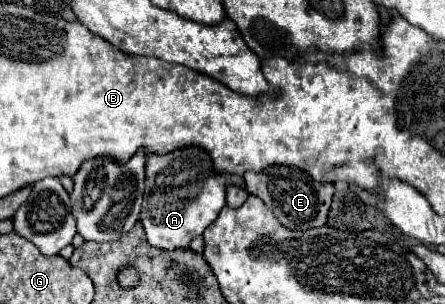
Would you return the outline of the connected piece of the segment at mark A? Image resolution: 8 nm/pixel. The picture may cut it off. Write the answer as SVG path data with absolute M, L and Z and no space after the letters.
M189 145L169 153L147 155L147 179L141 209L141 223L149 245L159 249L187 249L191 239L203 235L219 211L225 207L225 175L215 173L211 155L199 147Z

